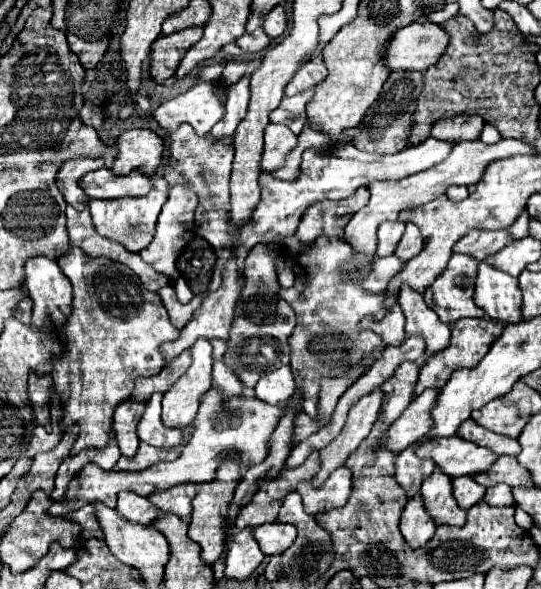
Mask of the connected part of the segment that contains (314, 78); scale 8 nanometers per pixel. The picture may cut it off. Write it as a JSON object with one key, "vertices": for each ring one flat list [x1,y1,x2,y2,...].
{"vertices":[[315,58,307,64,303,64,303,68,299,68,299,72,291,78,291,82,287,84,285,88,285,96,293,96,293,94,299,94,307,88,313,88,317,86,323,78,327,76,327,68,325,68,325,62,321,58]]}

